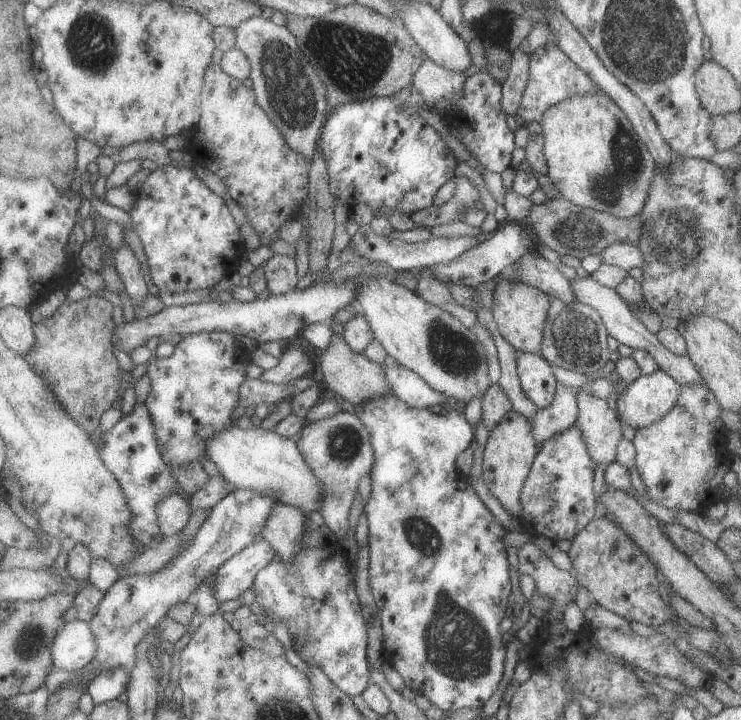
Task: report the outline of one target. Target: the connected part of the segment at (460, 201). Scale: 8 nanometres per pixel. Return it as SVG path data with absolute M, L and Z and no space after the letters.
M455 175L452 199L439 207L427 207L410 214L415 226L428 227L449 222L463 222L471 228L480 227L486 212L477 208L478 193L474 185L461 175Z

